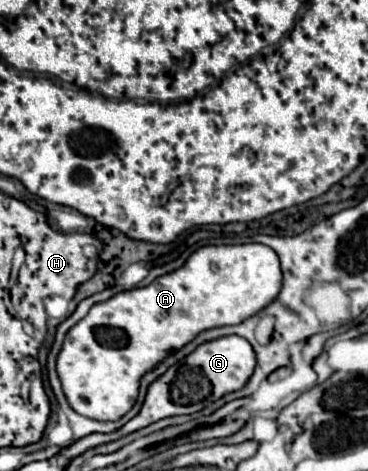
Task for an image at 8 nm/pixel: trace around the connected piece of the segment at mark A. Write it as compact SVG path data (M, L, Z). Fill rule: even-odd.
M260 243L210 245L192 253L178 271L162 275L146 287L122 291L104 303L96 303L88 315L66 333L64 347L58 355L56 369L70 407L96 421L118 421L134 407L140 391L140 379L148 371L160 365L168 355L188 345L198 333L214 327L240 325L248 317L258 315L276 299L280 287L280 259L270 247Z

